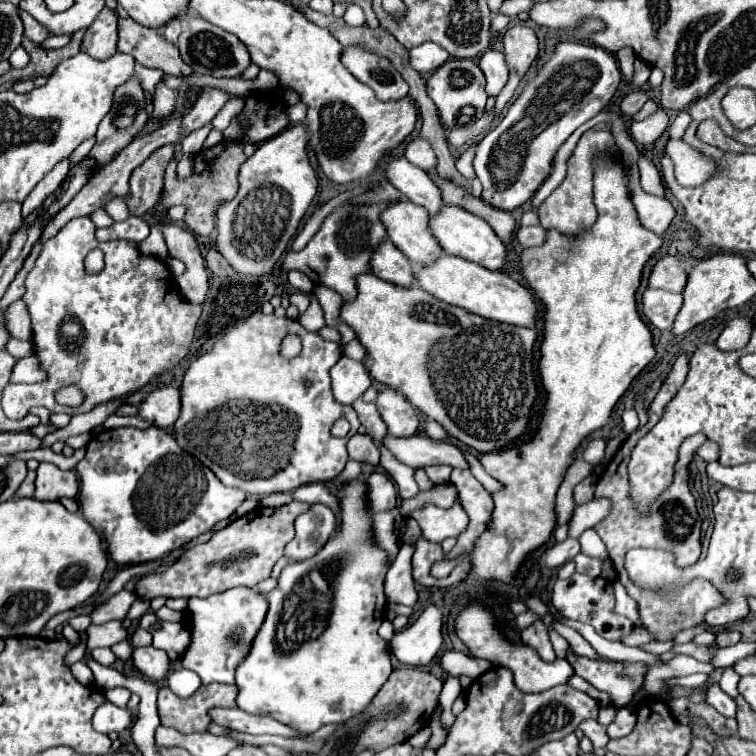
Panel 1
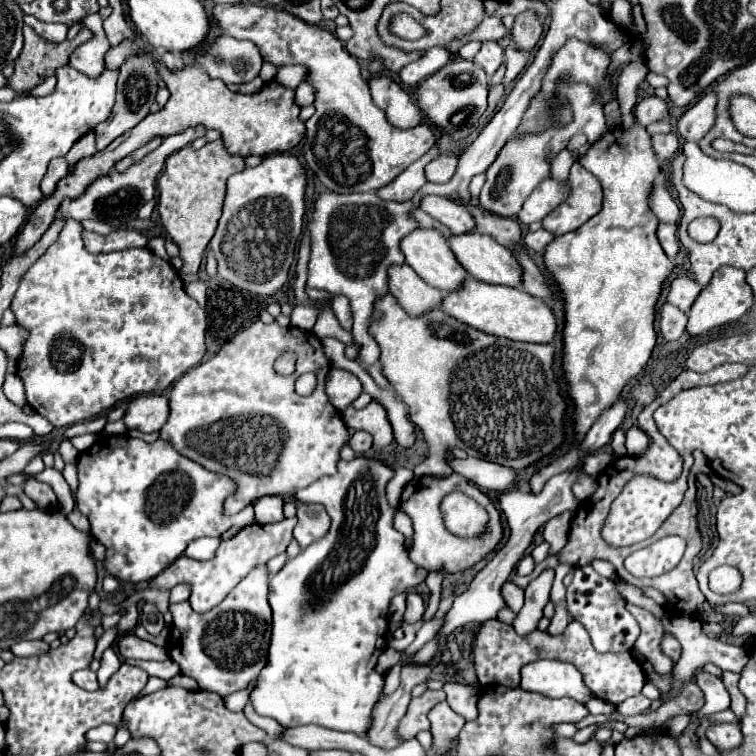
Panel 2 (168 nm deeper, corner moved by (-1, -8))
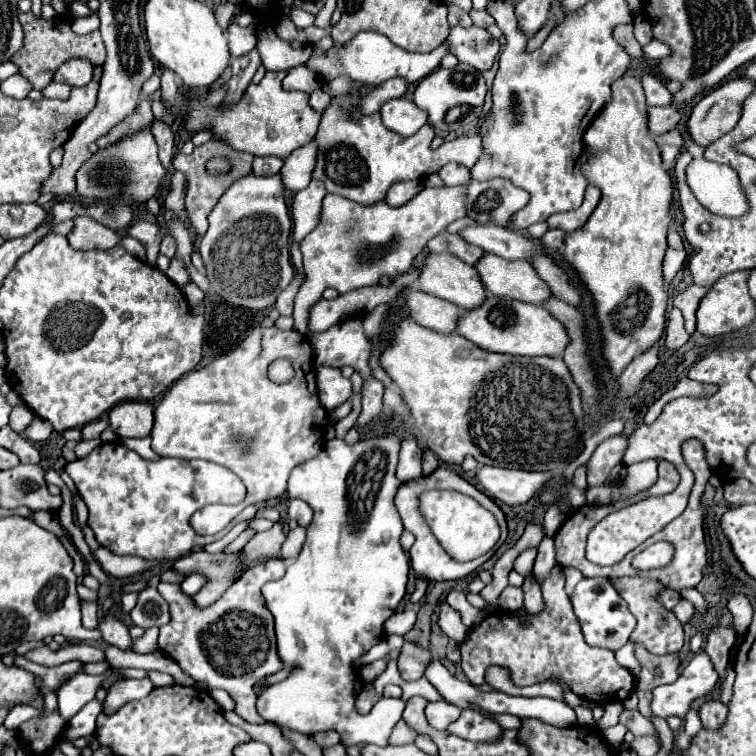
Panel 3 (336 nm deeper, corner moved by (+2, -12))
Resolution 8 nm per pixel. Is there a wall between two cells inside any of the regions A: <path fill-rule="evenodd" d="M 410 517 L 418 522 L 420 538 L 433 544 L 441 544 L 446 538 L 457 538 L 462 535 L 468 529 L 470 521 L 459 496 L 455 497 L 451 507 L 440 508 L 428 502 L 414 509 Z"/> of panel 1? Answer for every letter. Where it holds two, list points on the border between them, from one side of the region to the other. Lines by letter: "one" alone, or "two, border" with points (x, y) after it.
A: one

